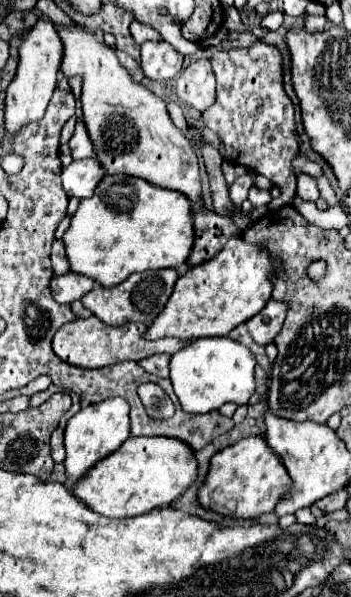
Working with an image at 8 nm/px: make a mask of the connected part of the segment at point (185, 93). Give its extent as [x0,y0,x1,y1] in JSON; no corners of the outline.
[177,60,215,112]

